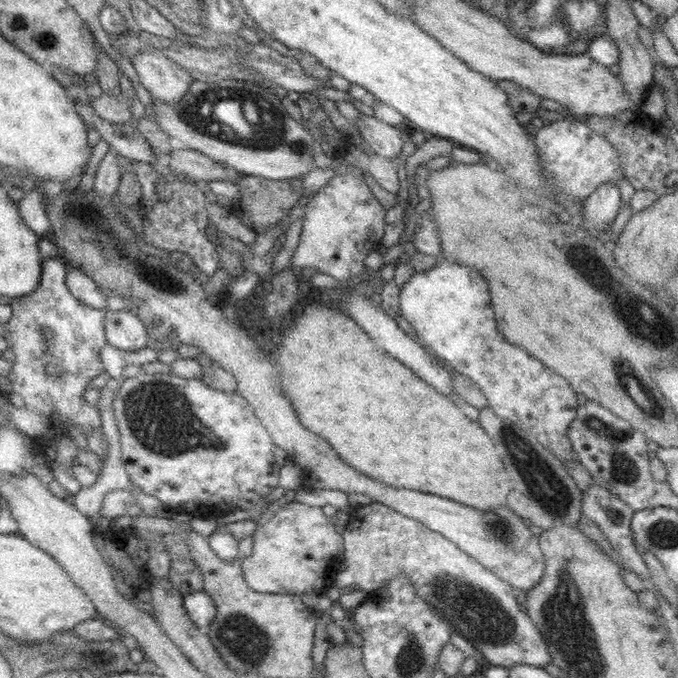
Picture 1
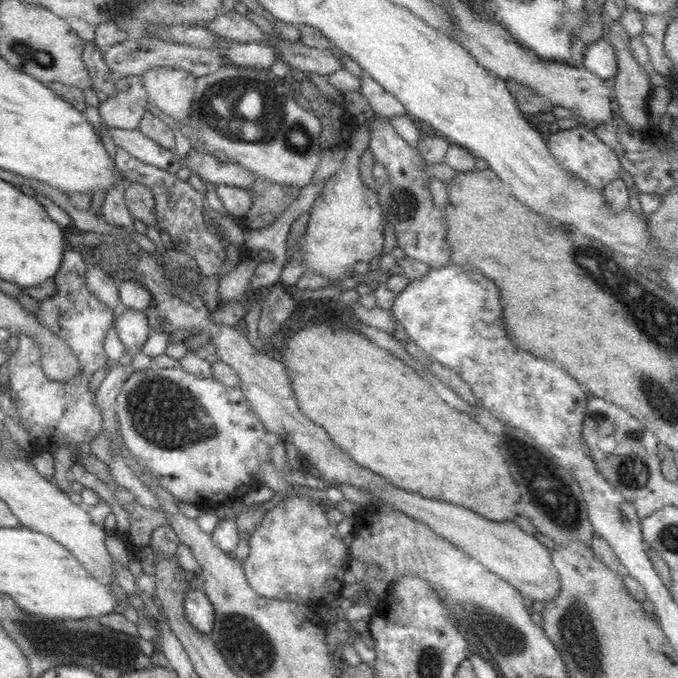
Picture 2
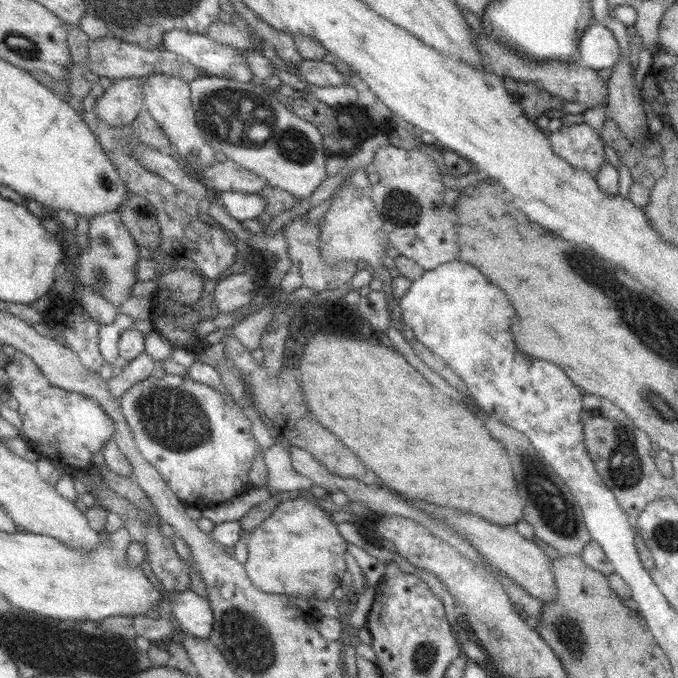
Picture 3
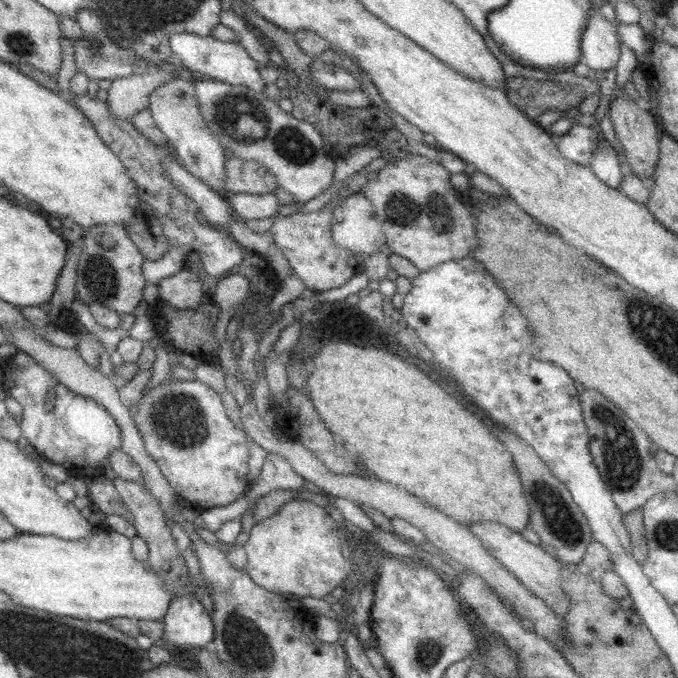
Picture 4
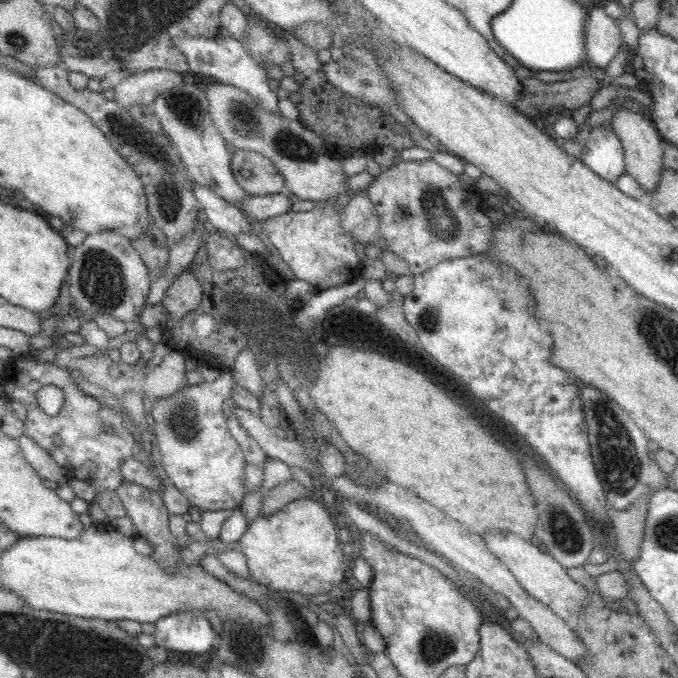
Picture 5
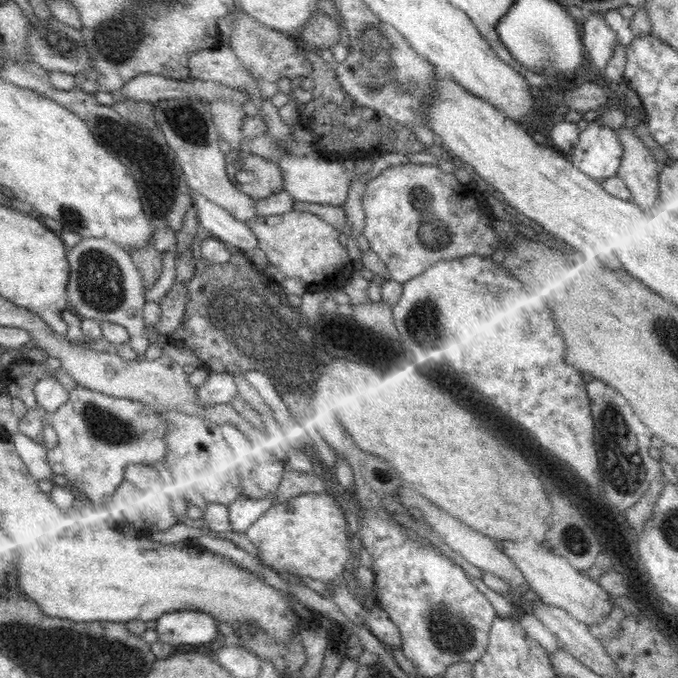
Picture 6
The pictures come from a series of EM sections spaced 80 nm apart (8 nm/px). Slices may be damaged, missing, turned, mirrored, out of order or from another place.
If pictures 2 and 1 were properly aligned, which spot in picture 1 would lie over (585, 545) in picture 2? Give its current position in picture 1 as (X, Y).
(577, 539)

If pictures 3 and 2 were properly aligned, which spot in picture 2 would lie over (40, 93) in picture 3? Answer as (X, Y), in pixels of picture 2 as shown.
(51, 98)

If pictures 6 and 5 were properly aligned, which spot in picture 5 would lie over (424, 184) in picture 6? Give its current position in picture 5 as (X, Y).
(432, 182)

